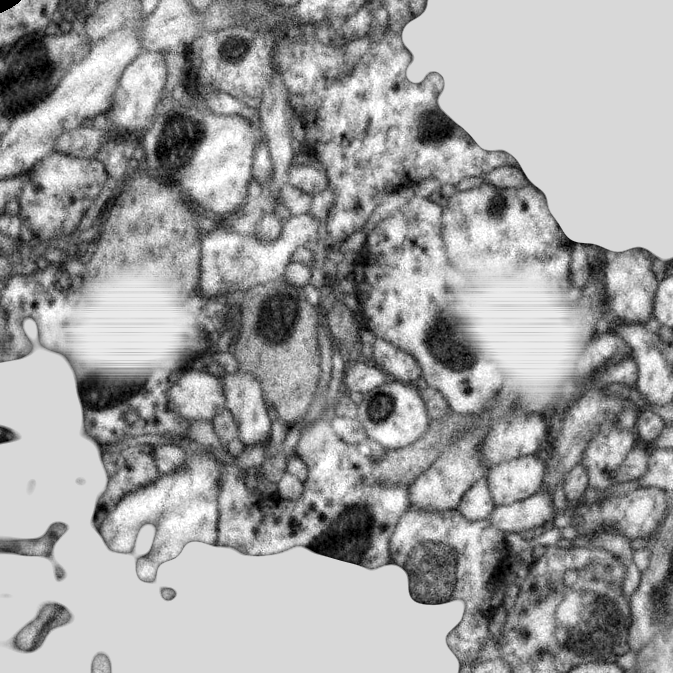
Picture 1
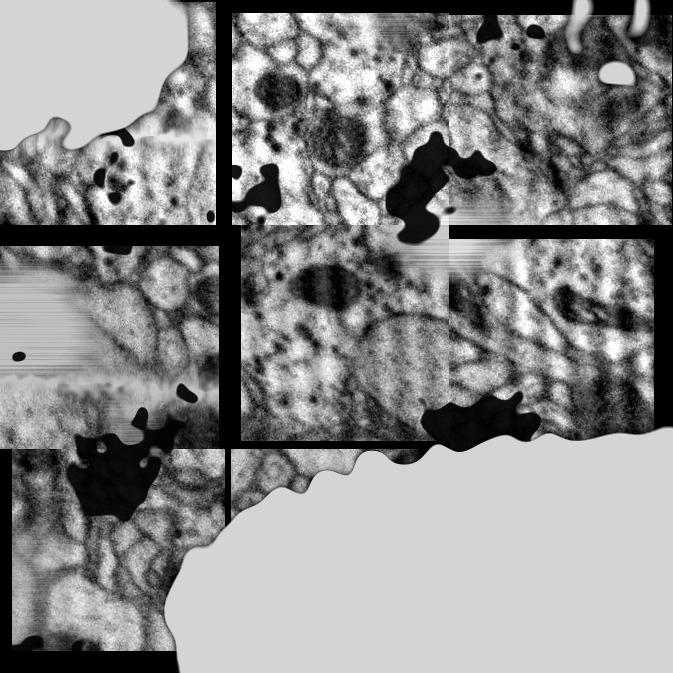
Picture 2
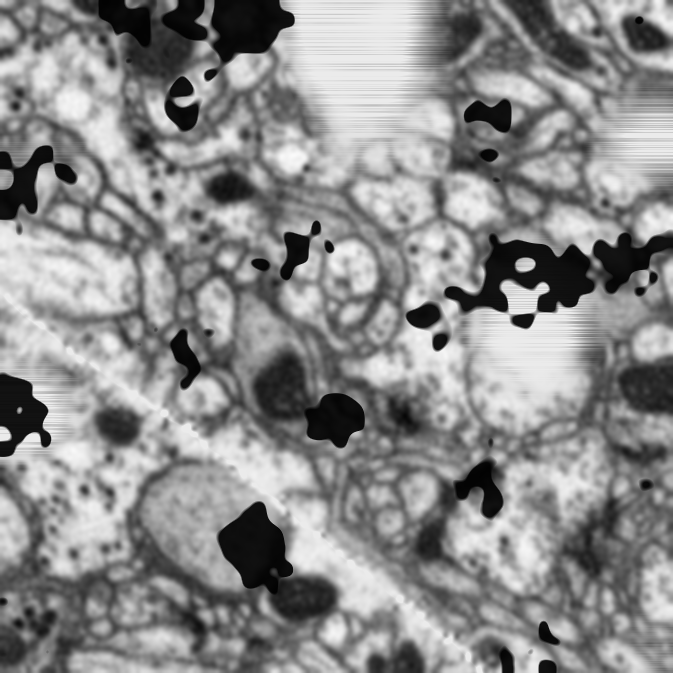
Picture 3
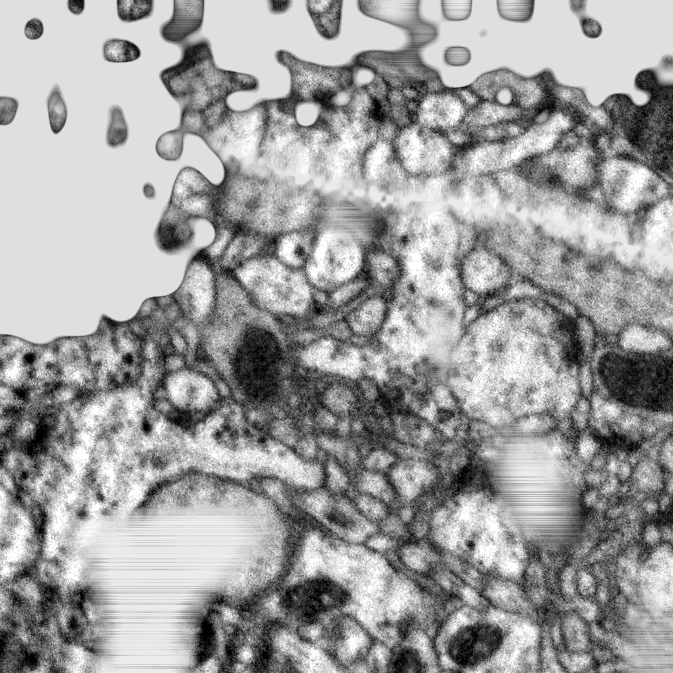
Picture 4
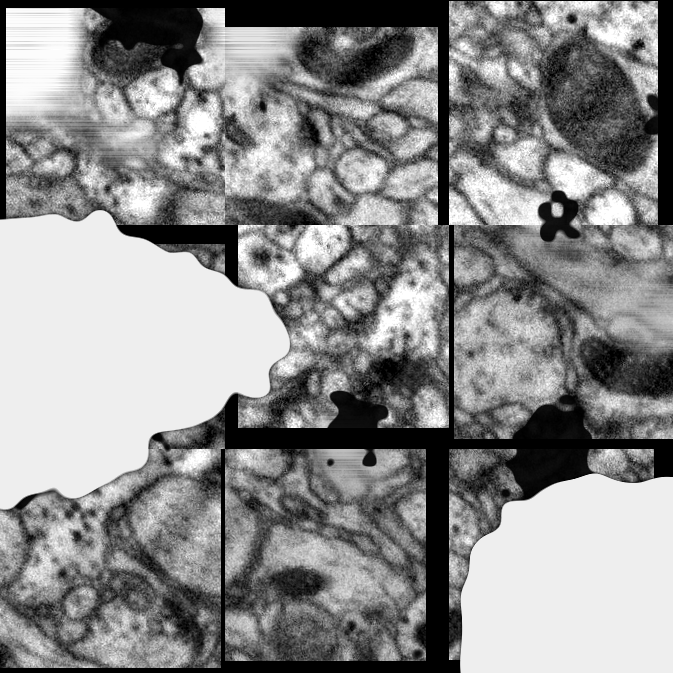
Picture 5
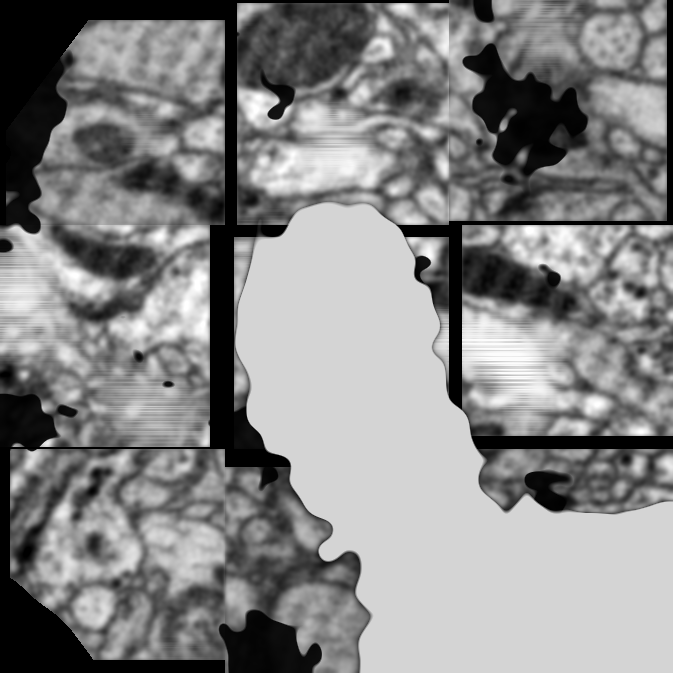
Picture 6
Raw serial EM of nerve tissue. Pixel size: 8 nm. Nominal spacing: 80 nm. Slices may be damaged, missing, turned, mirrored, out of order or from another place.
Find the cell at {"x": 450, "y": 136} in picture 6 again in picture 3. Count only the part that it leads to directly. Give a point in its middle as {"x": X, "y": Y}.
{"x": 435, "y": 117}

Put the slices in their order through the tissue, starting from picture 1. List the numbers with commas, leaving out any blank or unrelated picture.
1, 2, 3, 4, 5, 6

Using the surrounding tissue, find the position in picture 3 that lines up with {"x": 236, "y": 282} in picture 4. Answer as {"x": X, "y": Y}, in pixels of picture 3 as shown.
{"x": 256, "y": 292}

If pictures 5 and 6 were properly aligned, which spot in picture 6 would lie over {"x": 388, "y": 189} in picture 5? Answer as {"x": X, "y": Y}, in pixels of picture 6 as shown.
{"x": 437, "y": 210}

